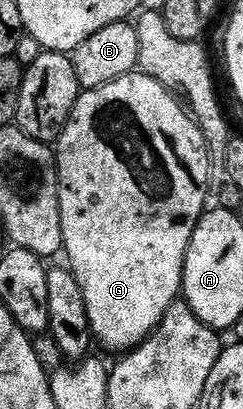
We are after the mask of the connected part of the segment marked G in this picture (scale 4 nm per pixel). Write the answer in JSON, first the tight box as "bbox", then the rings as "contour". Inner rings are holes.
{"bbox":[55,72,209,352],"contour":[[[130,72],[111,80],[102,86],[90,90],[82,89],[77,102],[65,121],[61,136],[55,143],[55,171],[57,170],[57,195],[55,201],[59,208],[59,224],[61,225],[61,245],[64,261],[68,270],[75,276],[79,284],[79,292],[83,294],[83,304],[89,321],[89,332],[109,350],[124,352],[139,345],[159,324],[159,320],[167,312],[172,302],[178,301],[182,293],[181,273],[185,263],[185,253],[191,240],[191,232],[206,209],[205,190],[209,186],[207,172],[207,152],[205,141],[197,123],[187,113],[186,107],[169,91],[163,88],[151,76],[140,72]]]}

